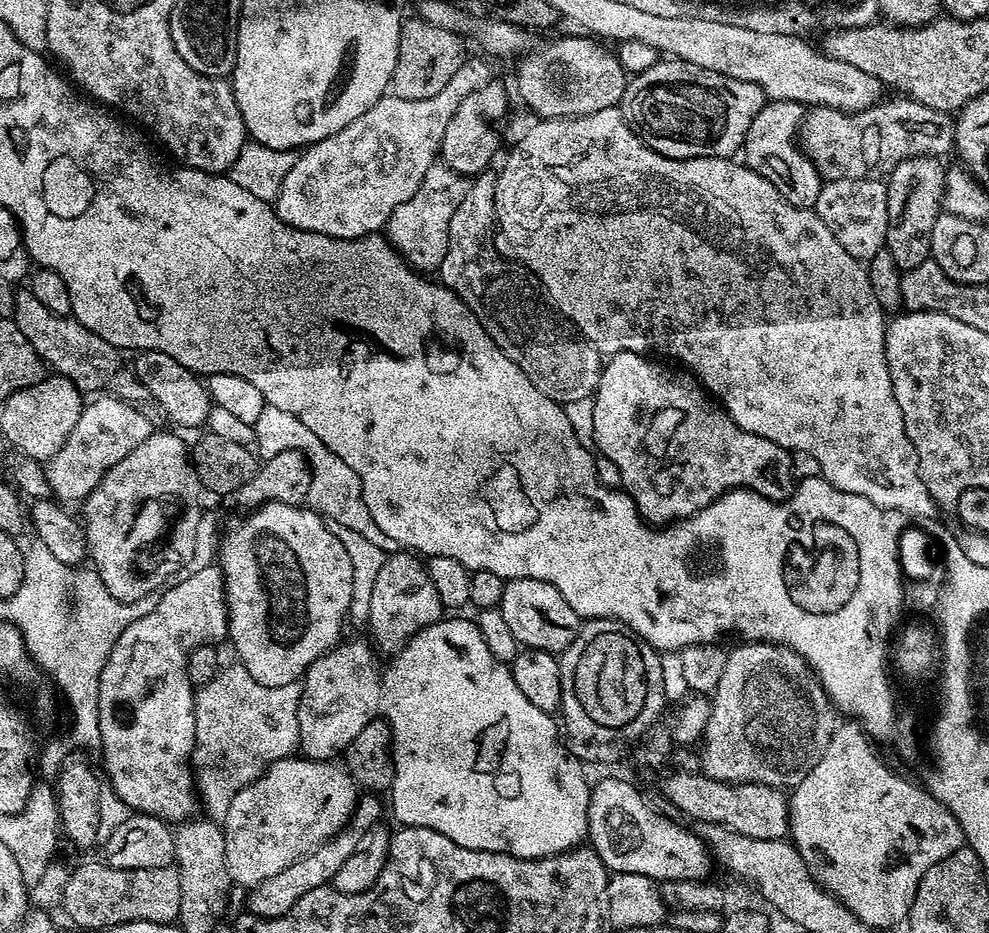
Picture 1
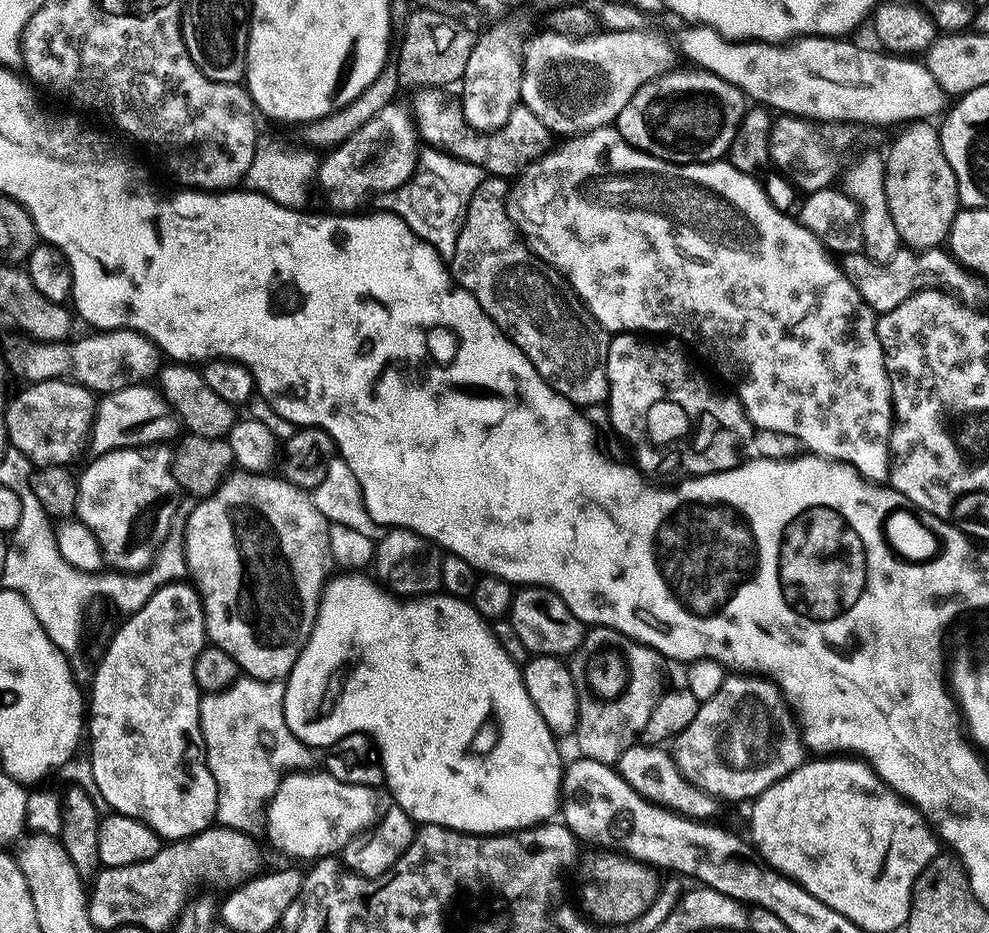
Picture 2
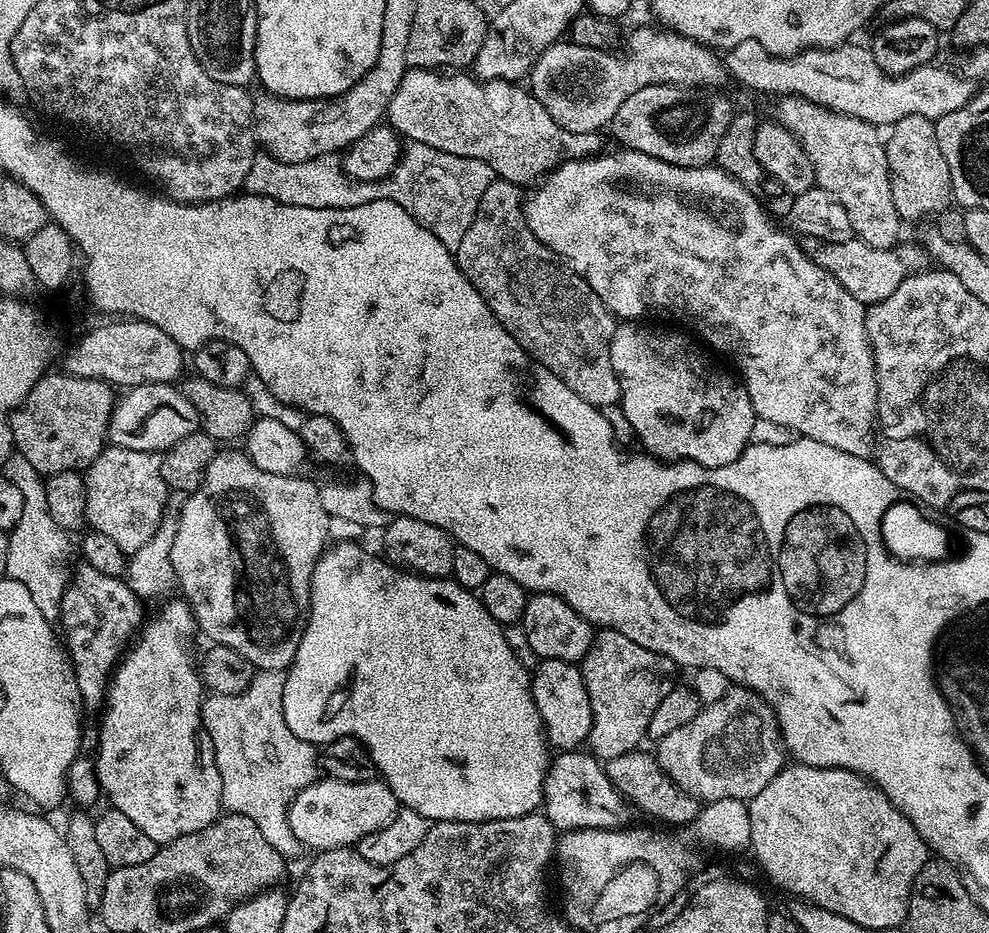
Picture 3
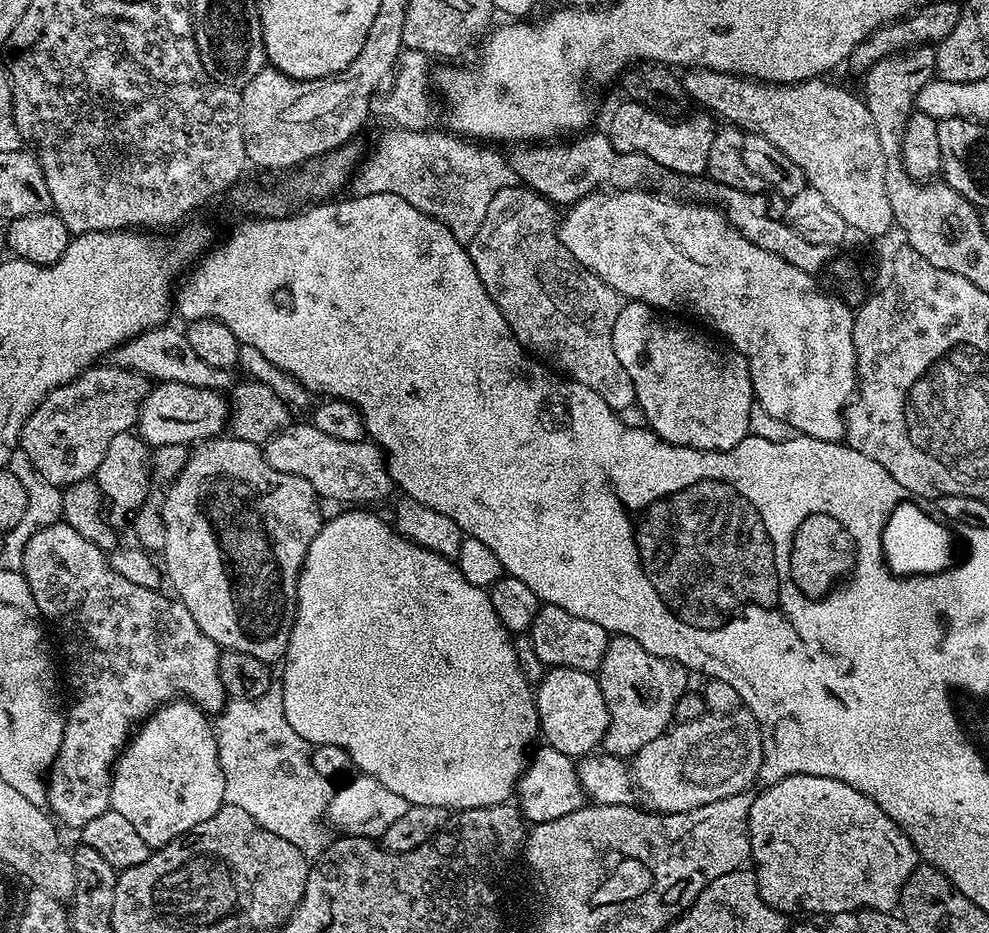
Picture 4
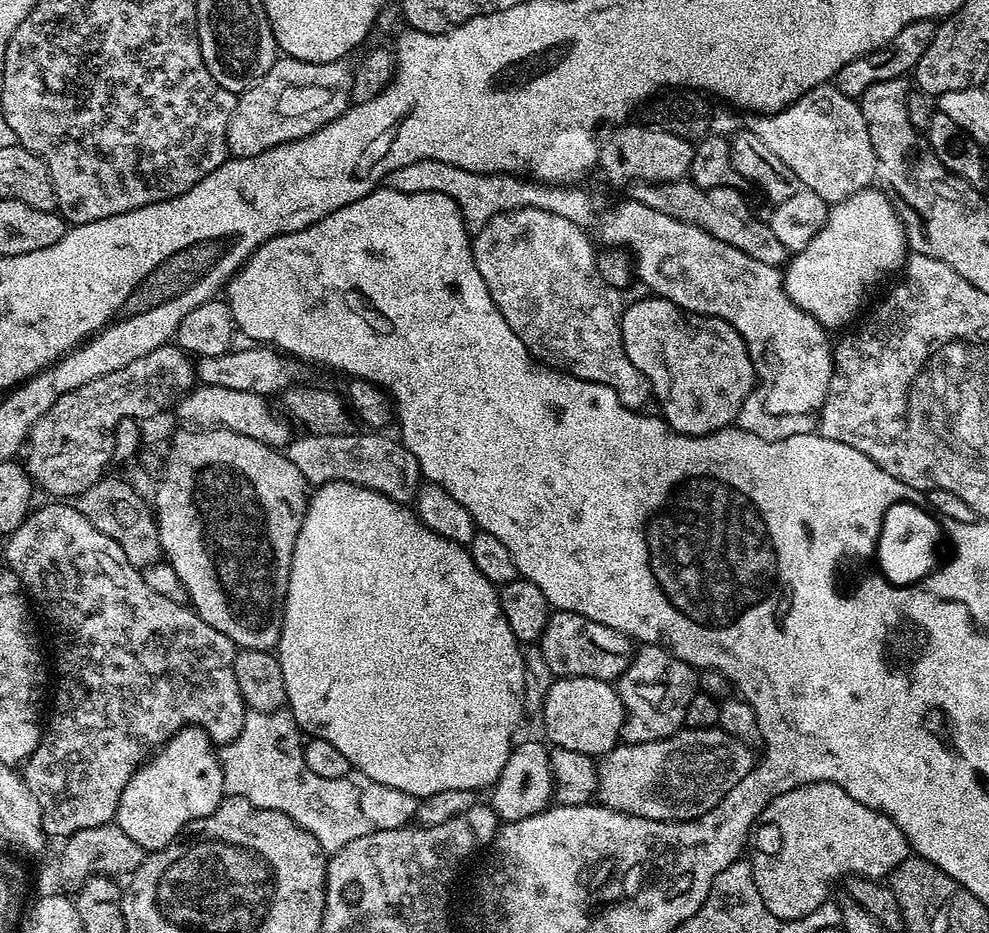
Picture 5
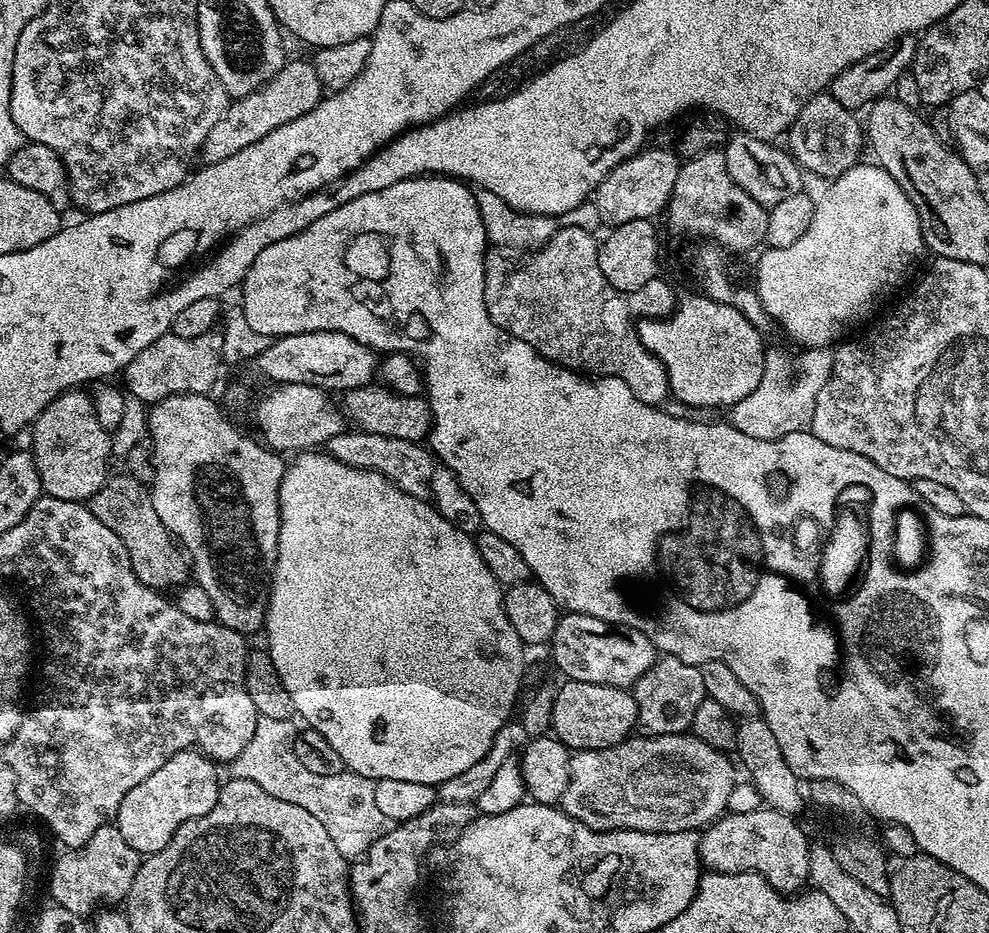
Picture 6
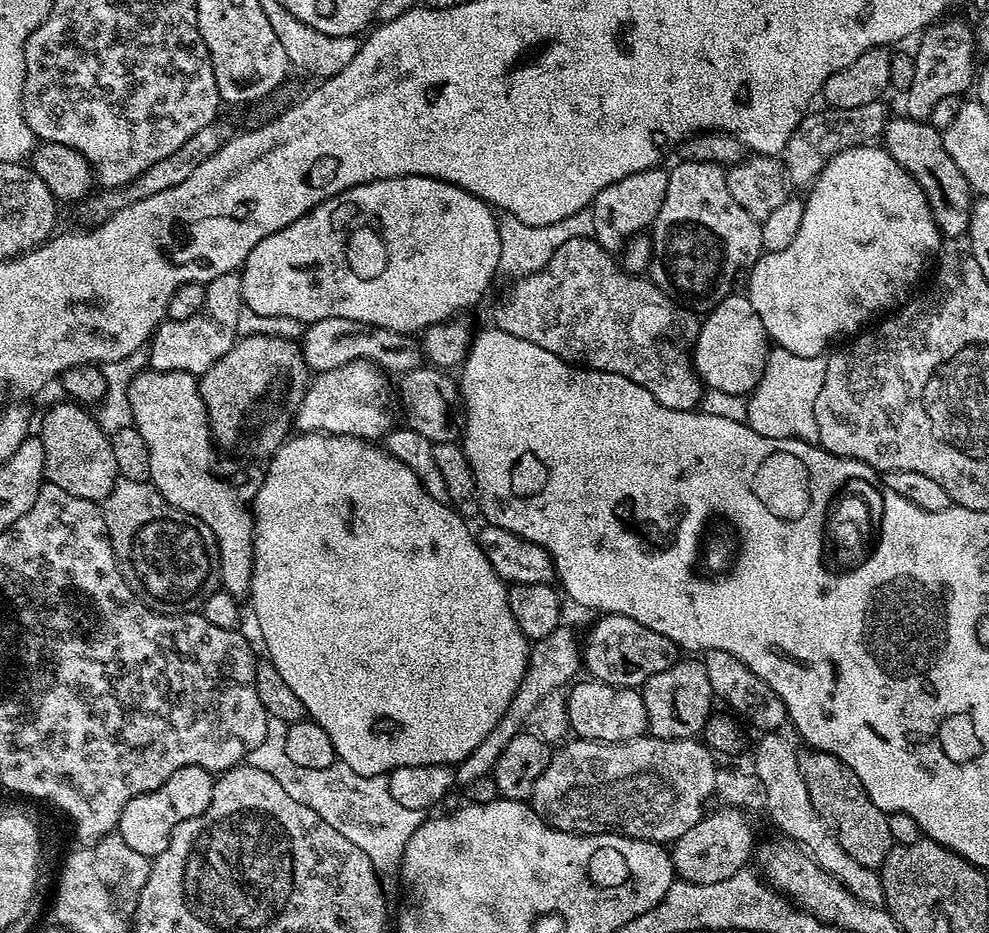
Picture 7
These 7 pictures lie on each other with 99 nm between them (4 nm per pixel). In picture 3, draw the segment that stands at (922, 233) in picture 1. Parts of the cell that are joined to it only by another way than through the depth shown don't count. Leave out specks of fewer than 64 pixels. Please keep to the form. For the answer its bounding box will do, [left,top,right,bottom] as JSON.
[885,115,953,221]

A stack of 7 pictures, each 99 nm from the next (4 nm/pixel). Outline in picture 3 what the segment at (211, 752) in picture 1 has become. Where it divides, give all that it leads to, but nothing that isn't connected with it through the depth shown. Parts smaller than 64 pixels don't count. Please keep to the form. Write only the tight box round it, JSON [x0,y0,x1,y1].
[202,671,322,858]

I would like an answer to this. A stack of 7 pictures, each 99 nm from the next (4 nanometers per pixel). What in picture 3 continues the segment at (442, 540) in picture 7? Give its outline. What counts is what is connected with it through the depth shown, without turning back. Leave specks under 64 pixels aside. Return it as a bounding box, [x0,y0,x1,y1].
[282,544,550,822]

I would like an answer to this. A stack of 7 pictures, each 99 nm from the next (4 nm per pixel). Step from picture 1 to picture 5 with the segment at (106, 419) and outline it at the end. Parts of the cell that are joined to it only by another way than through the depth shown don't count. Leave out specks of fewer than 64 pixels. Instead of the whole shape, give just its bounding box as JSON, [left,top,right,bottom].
[174,384,293,450]

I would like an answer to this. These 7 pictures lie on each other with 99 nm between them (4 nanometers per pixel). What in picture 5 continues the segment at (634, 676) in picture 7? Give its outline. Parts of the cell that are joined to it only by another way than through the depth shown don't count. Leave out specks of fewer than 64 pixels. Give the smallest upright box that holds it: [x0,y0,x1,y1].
[538,611,634,682]

